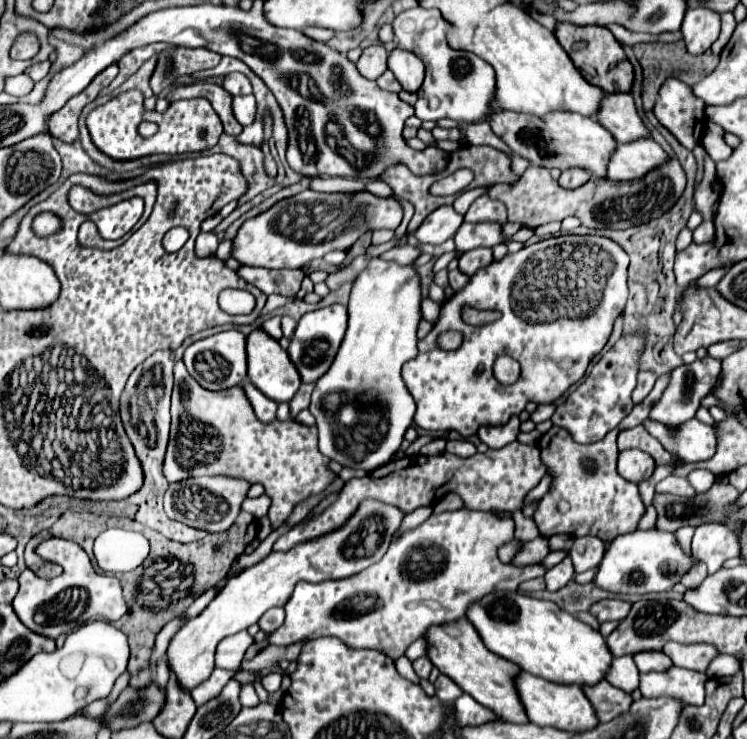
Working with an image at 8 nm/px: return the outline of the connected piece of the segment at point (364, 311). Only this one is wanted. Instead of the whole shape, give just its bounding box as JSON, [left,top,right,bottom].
[309,259,423,471]

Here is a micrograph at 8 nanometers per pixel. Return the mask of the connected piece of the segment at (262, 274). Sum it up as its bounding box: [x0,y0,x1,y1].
[237,265,305,297]

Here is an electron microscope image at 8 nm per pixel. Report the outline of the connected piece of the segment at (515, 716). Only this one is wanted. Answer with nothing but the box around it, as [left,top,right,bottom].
[425,619,529,723]

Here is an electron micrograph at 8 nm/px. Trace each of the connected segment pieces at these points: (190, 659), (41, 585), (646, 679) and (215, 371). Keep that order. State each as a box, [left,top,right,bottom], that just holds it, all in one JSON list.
[[167,501,403,691],[13,537,127,639],[639,667,705,705],[183,329,247,389]]

